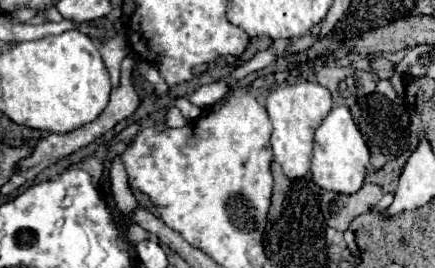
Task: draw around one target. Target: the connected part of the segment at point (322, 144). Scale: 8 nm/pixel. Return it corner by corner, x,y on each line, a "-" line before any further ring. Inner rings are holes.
335,104
333,110
321,120
321,124
315,130
315,146
311,158
313,182
329,192
355,194
365,182
367,164
369,164
369,150
351,118
349,108
343,104

